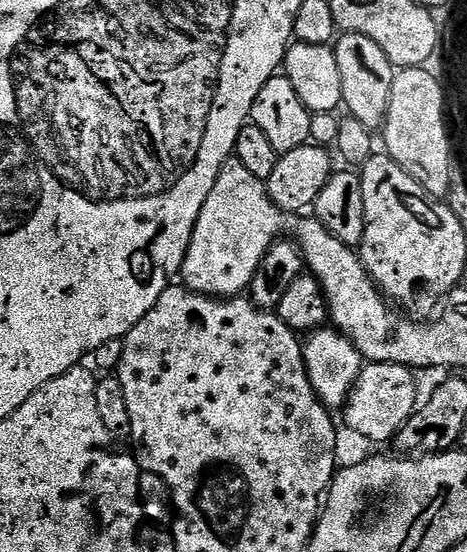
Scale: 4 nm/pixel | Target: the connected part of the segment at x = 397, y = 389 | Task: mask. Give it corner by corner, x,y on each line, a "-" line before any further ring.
390,361
366,364
361,379
351,394
351,400
343,409
346,427
369,441
392,442
417,412
417,377
418,374
406,365
396,365

